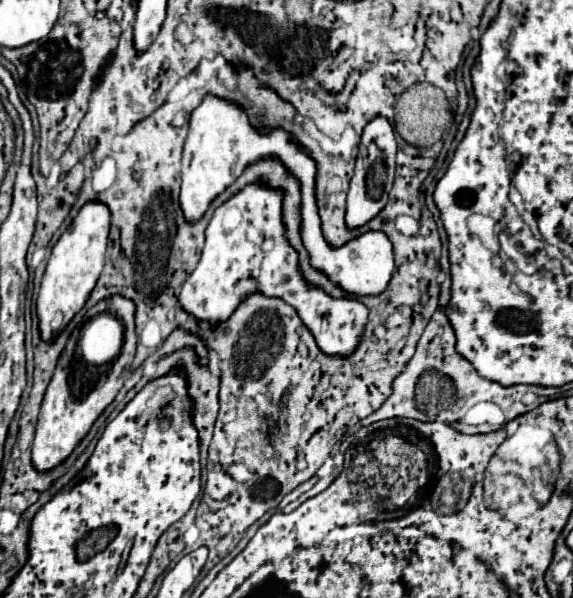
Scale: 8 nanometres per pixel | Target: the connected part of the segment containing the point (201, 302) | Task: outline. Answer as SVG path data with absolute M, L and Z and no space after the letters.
M259 181L249 183L213 211L205 229L205 247L199 265L183 283L179 303L195 319L215 325L227 319L239 301L253 291L281 297L293 305L313 333L319 349L327 355L353 353L367 323L367 307L363 303L349 297L331 297L321 287L305 281L299 269L299 253L285 237L283 191L263 187Z

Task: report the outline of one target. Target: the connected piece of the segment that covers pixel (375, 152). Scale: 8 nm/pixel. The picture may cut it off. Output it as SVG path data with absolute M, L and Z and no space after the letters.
M379 115L371 119L359 141L359 155L355 161L355 173L351 177L351 187L347 193L347 227L359 227L365 225L371 217L375 217L387 203L389 191L393 187L393 175L395 175L395 153L397 153L397 141L395 131L387 117Z

